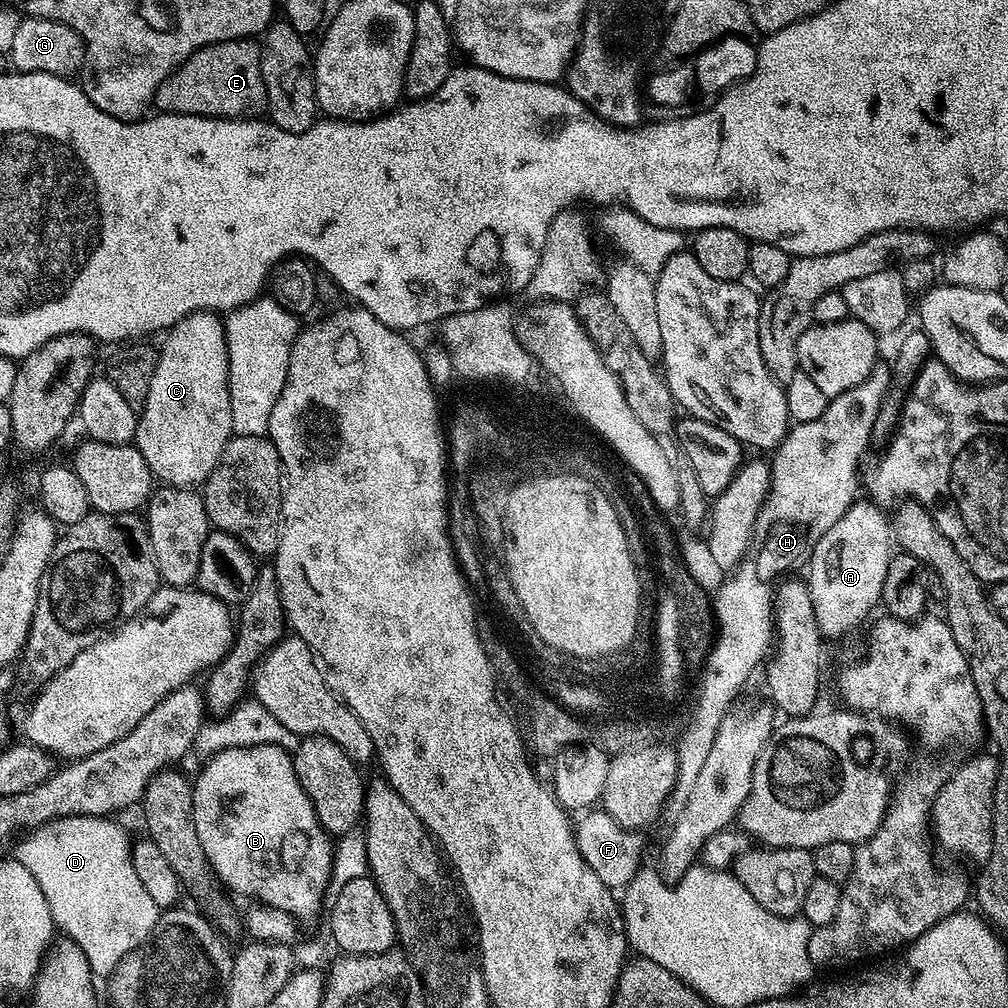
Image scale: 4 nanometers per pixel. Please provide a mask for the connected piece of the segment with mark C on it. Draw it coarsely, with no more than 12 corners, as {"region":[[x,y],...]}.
{"region":[[224,322],[158,348],[134,446],[195,489],[234,435]]}

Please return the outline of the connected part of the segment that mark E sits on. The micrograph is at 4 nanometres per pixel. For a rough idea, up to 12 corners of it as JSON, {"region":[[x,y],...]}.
{"region":[[207,44],[158,86],[157,113],[265,115],[261,45]]}

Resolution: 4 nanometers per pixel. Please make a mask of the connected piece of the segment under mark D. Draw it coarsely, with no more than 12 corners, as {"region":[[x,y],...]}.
{"region":[[103,816],[21,835],[53,925],[107,978],[158,927]]}

